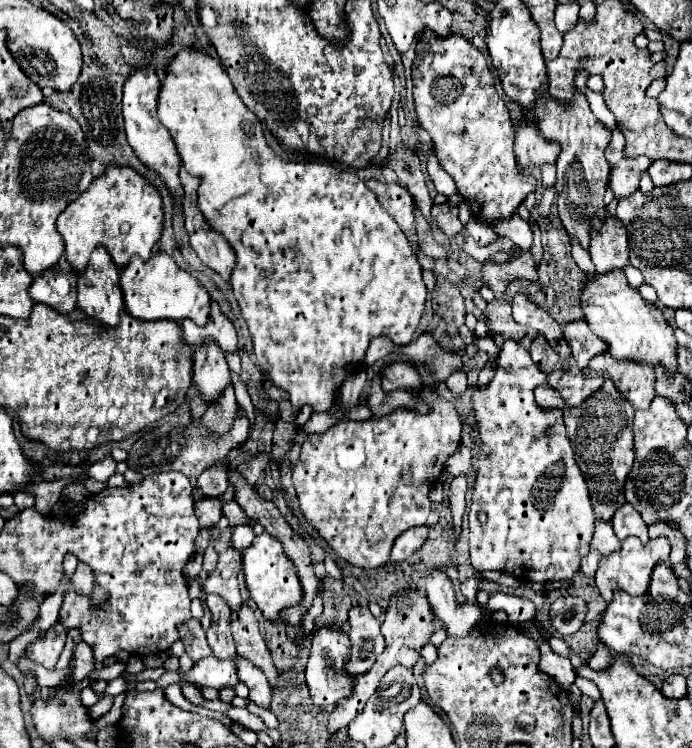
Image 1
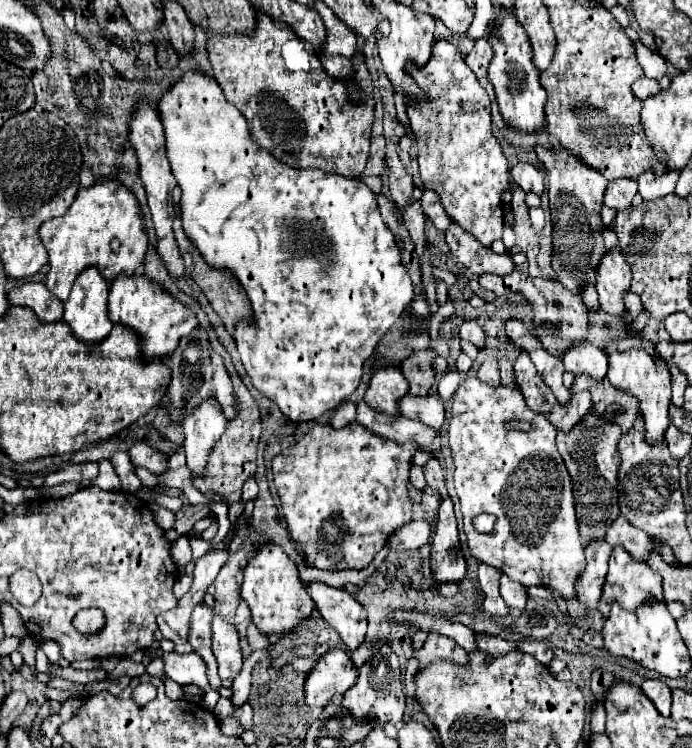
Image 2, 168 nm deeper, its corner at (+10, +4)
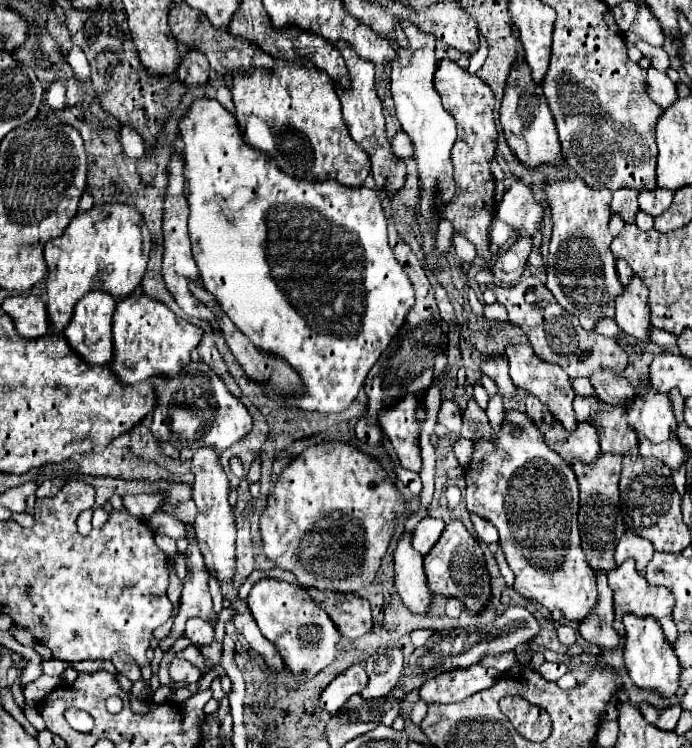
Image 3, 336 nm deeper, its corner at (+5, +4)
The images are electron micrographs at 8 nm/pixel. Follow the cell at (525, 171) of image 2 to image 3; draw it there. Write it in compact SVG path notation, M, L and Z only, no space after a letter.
M515 180L497 206L497 218L511 224L519 236L533 234L537 222L543 218L543 206L535 198L531 186Z

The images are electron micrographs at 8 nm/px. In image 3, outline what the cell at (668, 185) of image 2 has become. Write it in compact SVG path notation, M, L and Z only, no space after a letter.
M655 188L655 190L641 190L639 192L639 206L643 212L651 216L663 214L673 200L673 192L667 188Z

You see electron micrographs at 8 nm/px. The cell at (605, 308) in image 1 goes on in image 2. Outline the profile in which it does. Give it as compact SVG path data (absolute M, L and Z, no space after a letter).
M626 332L624 340L614 340L606 348L610 368L608 368L608 380L614 388L620 388L632 396L638 398L640 404L640 416L644 418L644 438L648 444L656 444L664 440L664 434L670 426L668 408L670 408L670 372L668 366L656 356L654 346L640 338L638 334Z

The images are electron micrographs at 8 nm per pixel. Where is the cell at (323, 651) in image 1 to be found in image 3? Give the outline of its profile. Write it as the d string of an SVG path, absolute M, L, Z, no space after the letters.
M353 664L343 674L333 678L333 682L329 682L329 686L321 692L321 698L319 698L321 708L327 710L329 714L333 714L333 712L337 712L341 708L341 704L349 696L359 694L365 686L367 686L367 674L365 674L363 666Z

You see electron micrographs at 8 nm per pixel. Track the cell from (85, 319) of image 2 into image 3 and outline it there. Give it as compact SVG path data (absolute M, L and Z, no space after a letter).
M87 292L75 306L71 322L65 326L63 336L69 340L69 346L85 356L89 364L107 364L113 358L113 334L111 334L111 318L115 312L115 298L109 292Z

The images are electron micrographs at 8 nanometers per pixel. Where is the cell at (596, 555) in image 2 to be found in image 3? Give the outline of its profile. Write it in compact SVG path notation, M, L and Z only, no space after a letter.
M597 570L599 600L591 614L587 614L579 624L579 634L597 646L615 648L619 644L619 634L613 628L613 592L607 584L607 574Z

